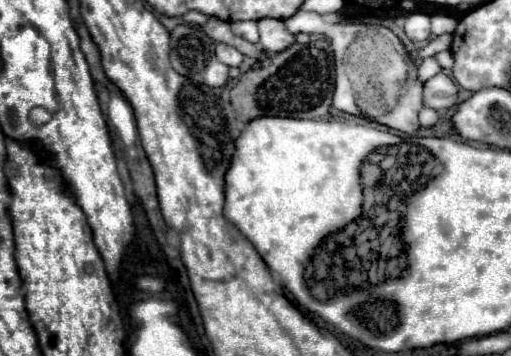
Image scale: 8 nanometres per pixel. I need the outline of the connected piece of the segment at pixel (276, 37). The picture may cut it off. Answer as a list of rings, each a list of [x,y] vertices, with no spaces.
[[[260,19],[258,29],[260,29],[260,47],[264,51],[278,53],[294,43],[294,35],[286,29],[282,19]]]

